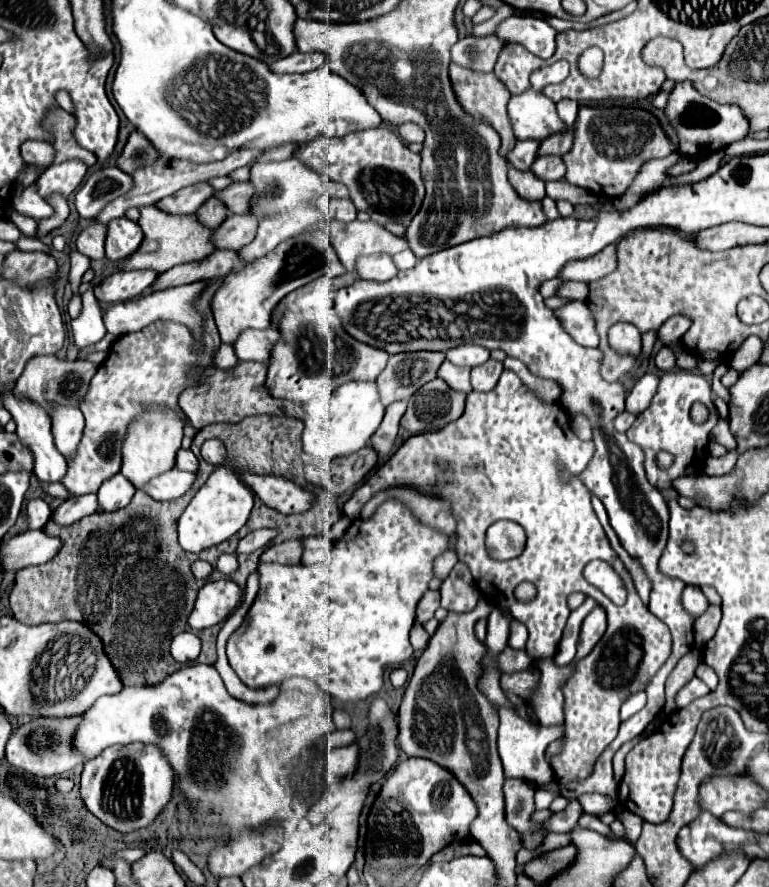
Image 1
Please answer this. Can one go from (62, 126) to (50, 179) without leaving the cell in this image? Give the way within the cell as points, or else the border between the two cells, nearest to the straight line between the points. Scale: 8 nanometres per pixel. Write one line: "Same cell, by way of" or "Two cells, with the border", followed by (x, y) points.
Two cells, with the border (53, 164), (62, 164), (63, 162), (68, 162), (69, 160), (80, 160), (88, 166), (88, 169), (90, 171)

